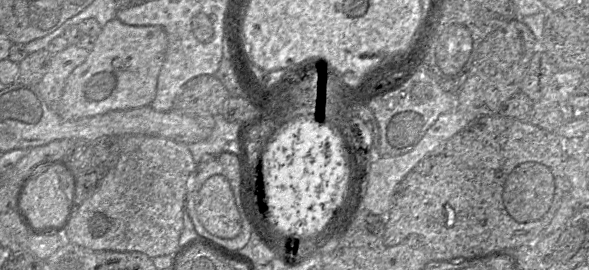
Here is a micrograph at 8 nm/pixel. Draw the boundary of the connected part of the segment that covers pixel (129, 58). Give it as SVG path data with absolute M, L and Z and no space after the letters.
M112 19L102 27L86 61L67 78L57 114L65 120L79 120L150 106L156 95L166 48L167 34L163 28L129 26Z

